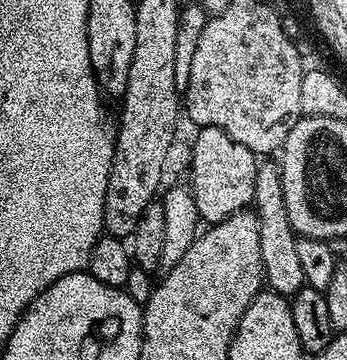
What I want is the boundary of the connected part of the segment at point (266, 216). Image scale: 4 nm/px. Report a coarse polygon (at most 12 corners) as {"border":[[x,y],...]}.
{"border":[[259,164],[253,211],[259,220],[266,287],[292,297],[305,287],[290,224],[283,170]]}

